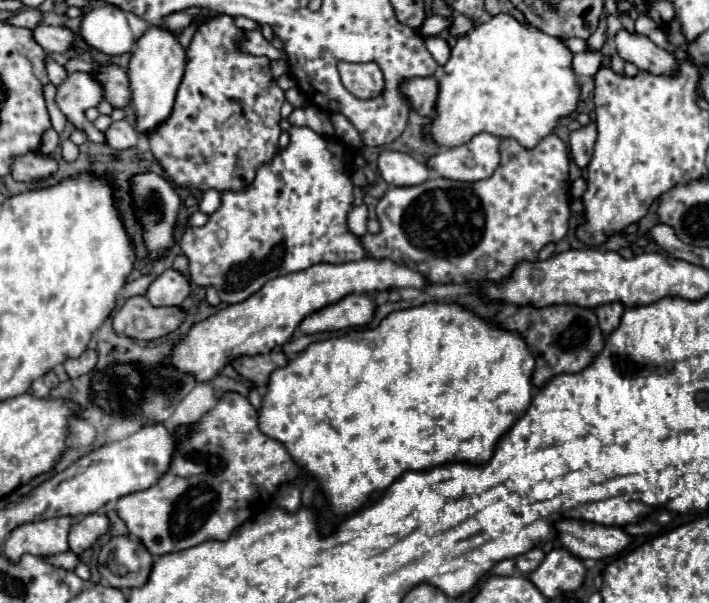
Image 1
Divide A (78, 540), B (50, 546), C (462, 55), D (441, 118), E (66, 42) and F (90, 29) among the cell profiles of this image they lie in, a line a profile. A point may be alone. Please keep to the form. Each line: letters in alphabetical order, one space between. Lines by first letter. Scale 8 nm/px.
A
B
C D
E
F

